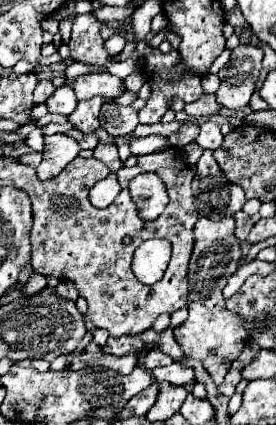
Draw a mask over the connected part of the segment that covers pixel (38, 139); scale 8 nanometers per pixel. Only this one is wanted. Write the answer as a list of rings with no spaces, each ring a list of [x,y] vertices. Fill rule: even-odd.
[[[36,127],[26,139],[26,144],[30,146],[35,152],[42,152],[44,149],[44,136],[42,135],[42,127]]]

